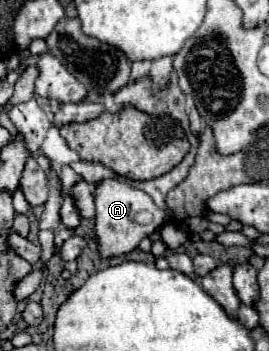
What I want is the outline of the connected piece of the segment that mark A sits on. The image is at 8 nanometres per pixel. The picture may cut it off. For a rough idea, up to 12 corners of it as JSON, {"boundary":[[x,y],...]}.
{"boundary":[[119,178],[95,186],[103,258],[131,252],[165,222]]}

